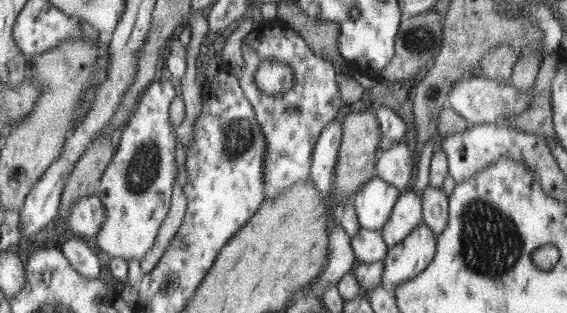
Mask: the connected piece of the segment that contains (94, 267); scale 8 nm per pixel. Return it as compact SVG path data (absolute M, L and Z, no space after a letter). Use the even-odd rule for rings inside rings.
M69 237L61 246L63 254L71 266L84 278L98 279L101 271L101 260L80 237Z

